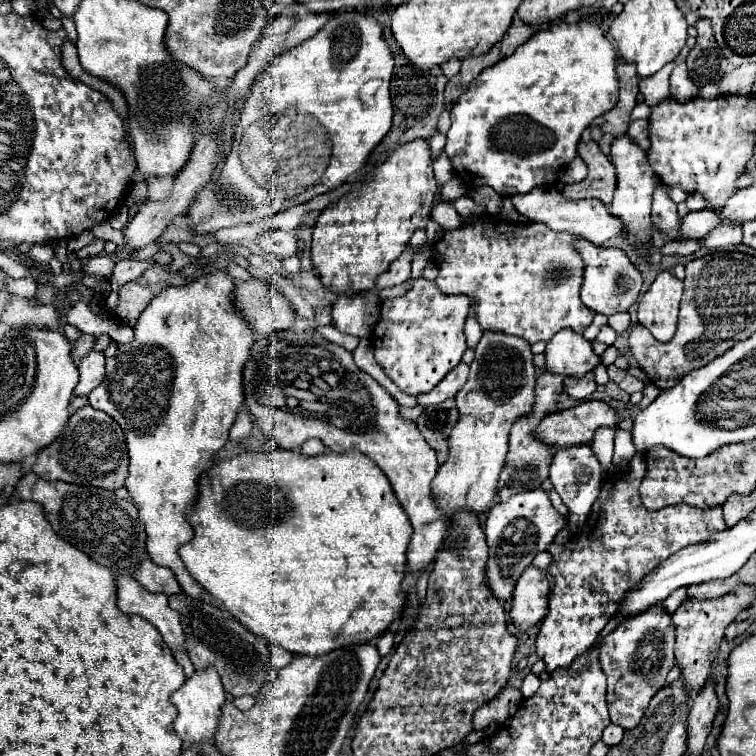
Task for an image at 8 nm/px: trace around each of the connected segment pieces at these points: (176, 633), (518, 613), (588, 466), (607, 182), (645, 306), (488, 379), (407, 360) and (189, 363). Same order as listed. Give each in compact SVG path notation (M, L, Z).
M117 575L117 607L127 615L139 615L159 629L165 643L175 649L183 647L183 631L179 623L179 613L167 605L163 593L149 593L133 577Z
M531 565L523 571L515 585L509 611L511 623L521 633L525 633L527 629L535 627L545 619L547 607L549 607L549 581L541 569Z
M577 445L571 449L559 449L553 455L553 463L549 467L549 479L555 487L555 491L561 495L563 503L569 507L569 529L571 533L579 533L589 511L591 505L595 503L599 489L601 489L601 465L597 461L597 457L593 455L589 445Z
M595 141L591 143L579 143L579 157L589 167L589 175L581 183L565 185L563 195L571 199L583 199L583 197L595 197L603 201L603 205L609 205L613 199L613 191L617 185L615 167L609 161L607 155L601 153L599 145Z
M663 271L643 295L639 303L639 323L647 327L657 341L667 343L675 335L681 293L683 283L669 271Z
M483 333L471 363L471 375L455 397L459 419L449 435L449 459L439 467L431 483L435 503L453 519L457 511L485 513L493 507L499 473L505 465L507 441L513 423L533 411L535 365L531 345L521 337Z
M415 279L413 287L403 297L387 299L381 305L381 321L373 333L377 363L403 393L429 393L461 363L461 355L467 349L463 333L467 313L467 297L443 297L433 281Z
M217 255L213 261L217 271L213 275L199 277L183 287L161 289L139 317L135 339L121 345L117 355L107 361L103 383L89 395L89 405L111 415L123 429L129 451L129 477L125 479L125 487L139 509L141 523L145 525L147 553L155 563L169 567L183 593L195 601L203 599L203 587L187 573L177 551L193 539L193 527L187 521L187 513L199 497L199 475L213 465L213 455L227 443L229 429L243 405L241 369L243 361L249 357L253 341L253 329L243 317L239 317L231 303L235 279L223 271L229 261L231 259L225 255Z

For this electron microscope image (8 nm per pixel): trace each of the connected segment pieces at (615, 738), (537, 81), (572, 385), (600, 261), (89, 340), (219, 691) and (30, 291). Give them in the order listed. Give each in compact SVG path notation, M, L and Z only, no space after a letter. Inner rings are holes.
M611 723L611 725L603 731L603 743L605 743L605 745L609 745L609 747L619 745L619 743L621 743L621 739L623 739L623 733L625 733L625 729L623 729L621 725Z
M553 23L549 29L545 31L537 31L527 43L523 43L511 57L505 57L501 63L485 69L471 85L469 89L457 99L457 103L451 107L451 129L447 135L447 145L445 151L457 171L457 175L463 179L463 183L467 187L481 187L481 185L489 185L493 187L497 193L505 193L505 195L517 195L517 193L529 193L535 185L553 185L559 179L559 173L563 169L563 165L569 165L571 159L577 155L577 143L581 139L581 133L591 125L591 121L603 113L607 113L609 109L615 107L615 101L619 97L619 81L617 81L617 73L615 73L615 63L617 63L617 51L613 47L611 41L605 39L605 33L599 29L599 25L595 23Z
M587 373L583 379L575 379L575 377L563 379L563 391L565 391L571 399L575 399L575 401L587 399L587 397L595 391L593 373Z
M577 239L575 247L579 247L579 253L583 261L587 263L585 267L585 279L581 287L581 301L587 309L593 313L603 313L603 315L613 315L619 311L627 311L635 299L639 297L641 291L641 273L635 269L635 265L627 259L627 255L621 249L601 249L591 245L585 239Z
M81 335L75 343L71 343L71 353L75 353L75 361L83 359L89 351L93 351L93 343L95 343L95 337L91 335Z
M213 667L195 669L195 673L185 681L185 685L171 695L171 703L177 707L177 717L173 721L173 727L183 741L183 747L213 739L219 723L221 705L225 703L225 691L223 691L219 673Z
M7 277L7 283L5 283L5 289L11 293L11 295L17 295L17 297L27 297L31 299L37 291L37 283L29 277L25 279L13 279L13 277Z

